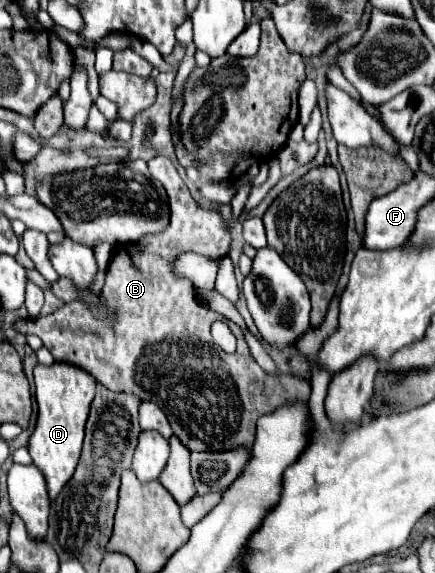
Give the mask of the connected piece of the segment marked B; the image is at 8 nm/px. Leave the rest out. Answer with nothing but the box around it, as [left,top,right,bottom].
[16,157,310,451]

